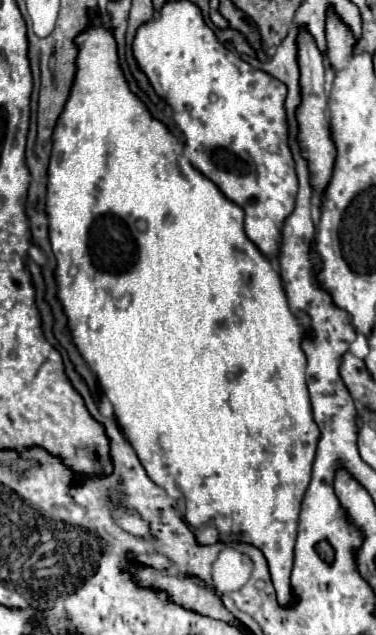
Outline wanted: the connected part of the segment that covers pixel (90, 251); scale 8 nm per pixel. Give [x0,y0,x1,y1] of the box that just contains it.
[45,16,319,608]

